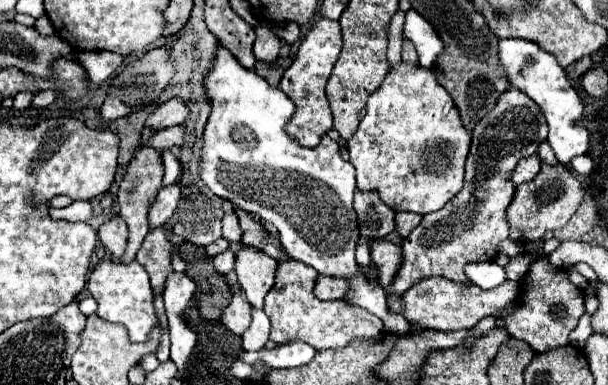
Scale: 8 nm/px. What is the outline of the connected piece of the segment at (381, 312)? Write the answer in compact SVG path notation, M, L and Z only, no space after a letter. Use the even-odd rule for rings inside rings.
M222 45L216 47L216 57L212 63L212 69L206 73L202 87L208 95L208 101L212 105L206 129L204 129L204 143L200 151L200 177L206 183L206 187L226 199L232 201L236 207L252 213L264 223L270 223L276 227L280 235L280 243L286 249L286 253L292 259L298 259L310 267L314 267L322 275L332 275L332 277L346 277L350 285L350 293L344 297L348 303L358 305L376 317L384 321L386 331L404 335L410 333L412 327L408 321L404 321L396 313L388 313L386 307L386 295L382 287L372 287L368 285L368 279L360 271L356 259L354 259L354 249L356 241L360 239L358 231L358 221L356 221L356 211L352 207L354 191L356 191L356 173L352 169L352 163L344 161L338 153L338 143L332 141L328 135L320 141L318 147L308 149L300 147L296 141L292 141L284 125L294 113L294 103L278 89L270 87L256 71L244 69L232 55ZM242 169L244 177L232 181L230 171Z

